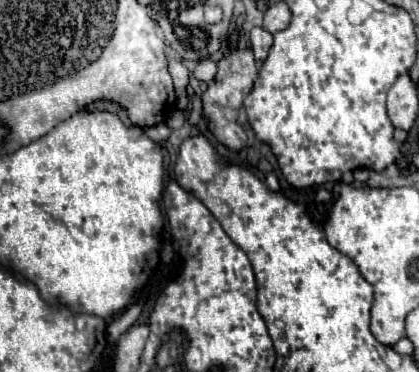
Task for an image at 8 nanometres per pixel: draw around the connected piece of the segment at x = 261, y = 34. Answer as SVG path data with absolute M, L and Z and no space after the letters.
M253 28L249 38L251 38L253 52L255 52L255 60L263 62L269 54L269 48L273 46L273 34L269 34L265 28Z

